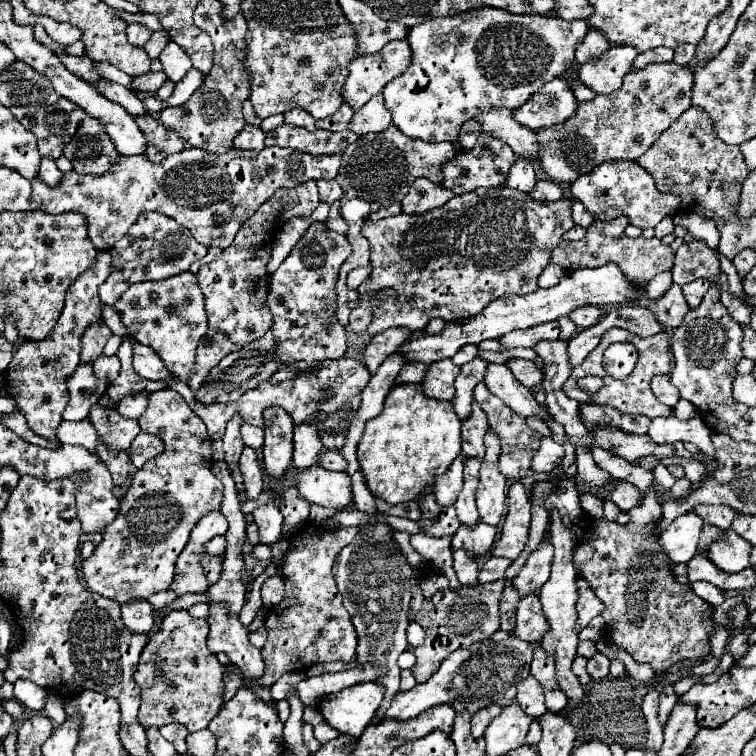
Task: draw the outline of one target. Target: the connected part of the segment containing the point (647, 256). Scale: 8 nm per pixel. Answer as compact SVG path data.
M619 217L619 219L611 219L611 221L599 221L593 223L587 229L585 239L581 241L561 241L551 255L551 263L557 263L561 267L565 267L567 271L577 270L577 267L601 267L607 263L615 263L619 265L619 269L633 281L633 283L649 283L657 273L661 271L669 271L673 267L673 249L663 245L657 237L653 239L645 239L645 237L637 237L631 239L625 235L625 227L629 225L627 217Z

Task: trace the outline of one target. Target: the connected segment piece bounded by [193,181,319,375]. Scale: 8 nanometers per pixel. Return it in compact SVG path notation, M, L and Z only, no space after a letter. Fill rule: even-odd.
M307 181L295 189L277 189L275 195L269 201L265 201L259 207L259 211L255 211L251 219L247 219L247 223L243 223L235 241L227 249L223 249L221 257L199 269L197 279L205 295L209 331L197 345L193 375L203 373L203 367L207 367L207 359L209 365L217 365L223 359L223 355L239 351L247 343L261 339L271 329L273 315L267 307L267 289L271 273L267 271L267 263L271 259L275 237L289 219L309 217L317 205L319 193L315 181Z

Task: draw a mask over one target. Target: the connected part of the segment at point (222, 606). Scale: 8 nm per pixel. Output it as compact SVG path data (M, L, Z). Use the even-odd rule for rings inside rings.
M211 601L211 603L209 603L209 619L207 619L207 623L209 623L209 637L207 637L207 647L209 647L209 651L213 651L213 653L226 653L227 657L229 657L229 661L231 661L233 665L237 665L237 667L243 671L245 679L249 679L249 681L253 683L253 685L251 685L251 691L255 691L265 703L269 703L271 707L275 707L275 701L271 699L269 689L263 689L263 687L257 685L257 683L259 683L259 677L263 675L265 663L263 663L263 659L261 659L261 651L249 643L249 637L247 637L249 631L241 625L239 617L237 617L237 615L229 615L229 605L227 605L227 603Z

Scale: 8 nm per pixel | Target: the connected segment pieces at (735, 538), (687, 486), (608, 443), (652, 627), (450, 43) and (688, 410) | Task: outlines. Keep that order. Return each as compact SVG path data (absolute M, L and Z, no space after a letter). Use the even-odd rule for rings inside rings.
M727 529L727 531L721 531L717 543L711 543L707 557L721 571L737 573L737 571L743 571L749 565L751 547L753 545L747 543L741 535Z
M687 477L677 479L677 481L675 481L675 485L671 487L671 497L673 497L673 499L687 497L687 495L689 495L689 491L691 491L691 485L693 485L693 483L691 483Z
M599 429L593 435L593 441L603 447L603 449L611 449L615 451L619 457L627 459L627 461L637 461L639 457L645 457L645 455L653 455L657 459L663 459L663 457L689 457L689 459L699 459L699 455L693 455L689 453L682 442L671 443L671 445L657 445L649 439L649 435L623 435L623 433L617 433L613 429Z
M653 485L641 493L641 505L633 507L629 515L629 525L597 523L595 537L577 547L573 563L605 603L603 619L613 643L627 649L637 663L651 665L657 675L653 683L659 683L669 667L683 659L705 661L711 653L709 633L719 625L711 619L713 607L697 597L691 585L679 585L671 577L669 559L655 535L661 503Z
M491 7L471 9L467 13L453 15L453 17L437 17L427 23L415 25L409 31L409 39L407 39L413 53L409 69L397 79L391 79L387 87L383 87L385 103L383 103L383 95L379 93L367 105L363 105L363 109L355 111L349 129L357 135L381 133L391 125L391 115L393 115L393 125L397 125L409 137L419 137L429 143L453 141L459 137L459 127L465 121L473 119L473 115L479 115L479 111L491 111L495 107L507 107L515 111L527 99L531 99L531 95L535 95L535 91L539 91L543 83L569 71L575 59L579 65L583 65L611 49L611 43L607 41L605 35L601 35L595 29L591 29L589 33L587 31L589 25L585 21L563 21L559 17L549 17L549 15L513 15Z
M679 399L679 403L675 405L675 417L679 417L679 419L697 417L697 407L685 399Z

